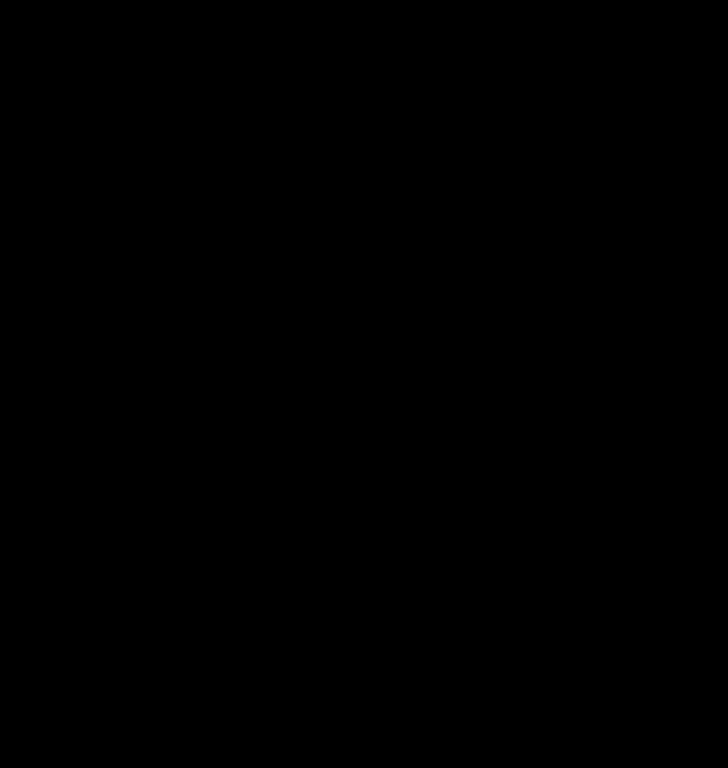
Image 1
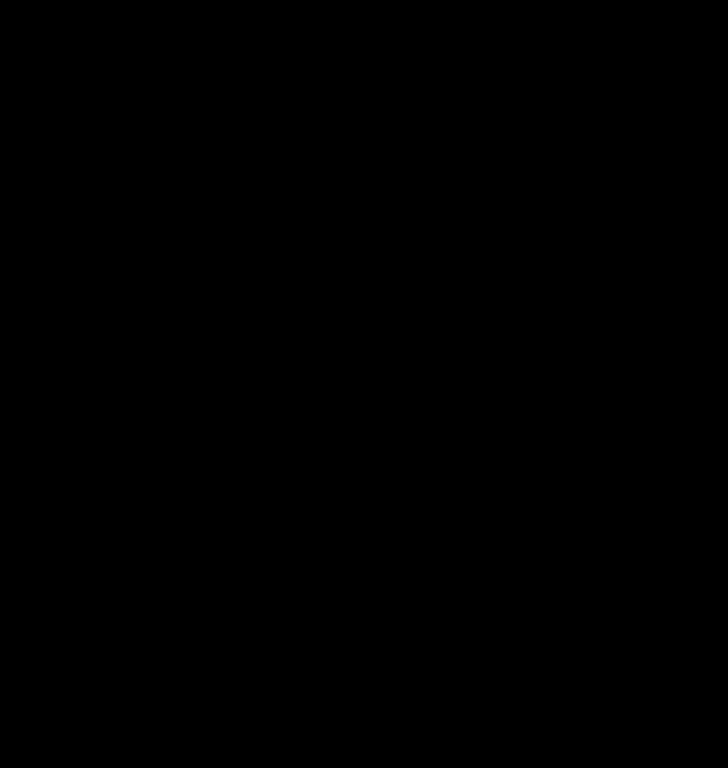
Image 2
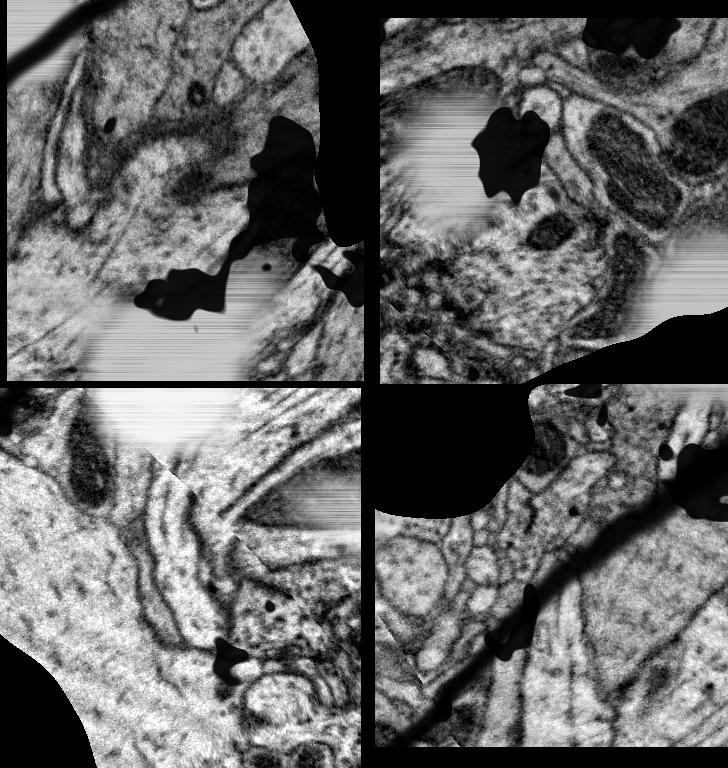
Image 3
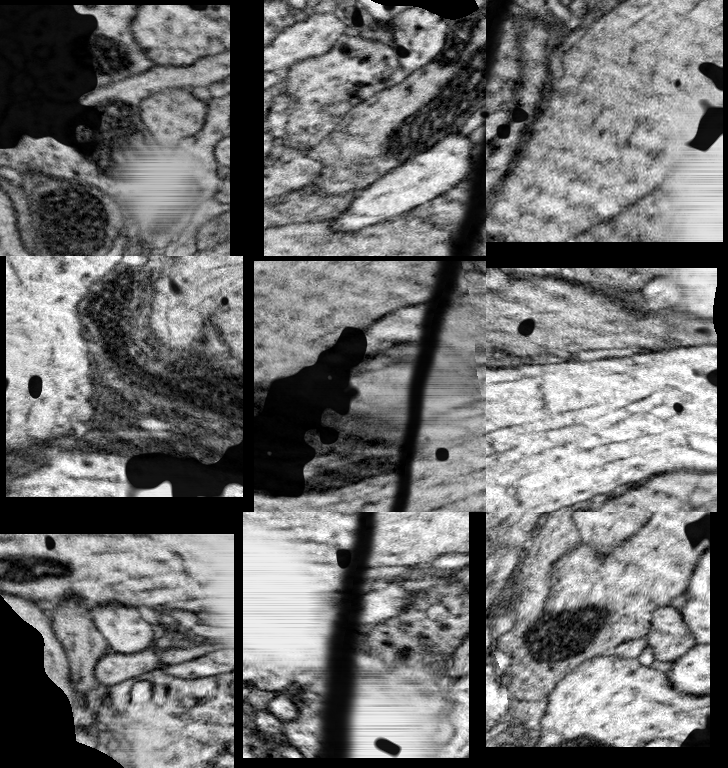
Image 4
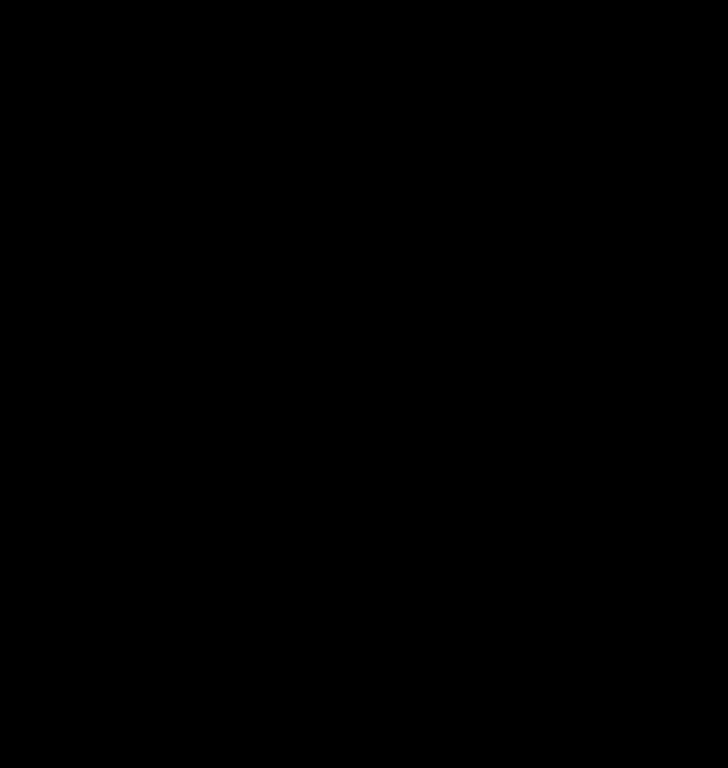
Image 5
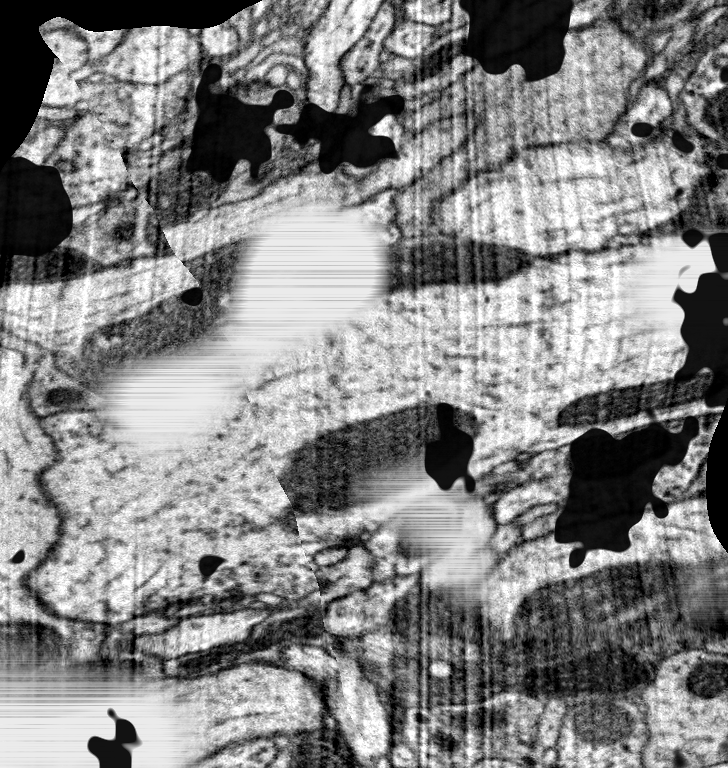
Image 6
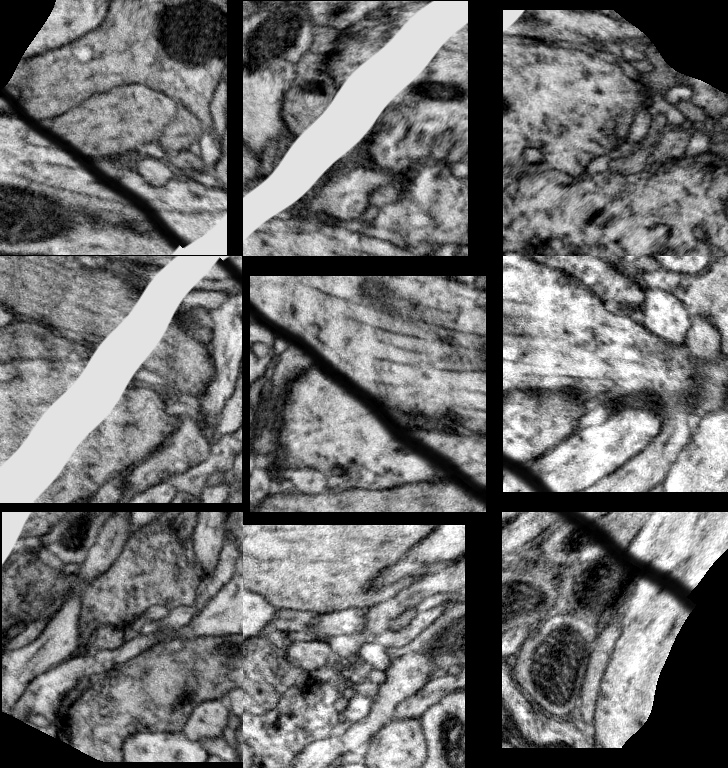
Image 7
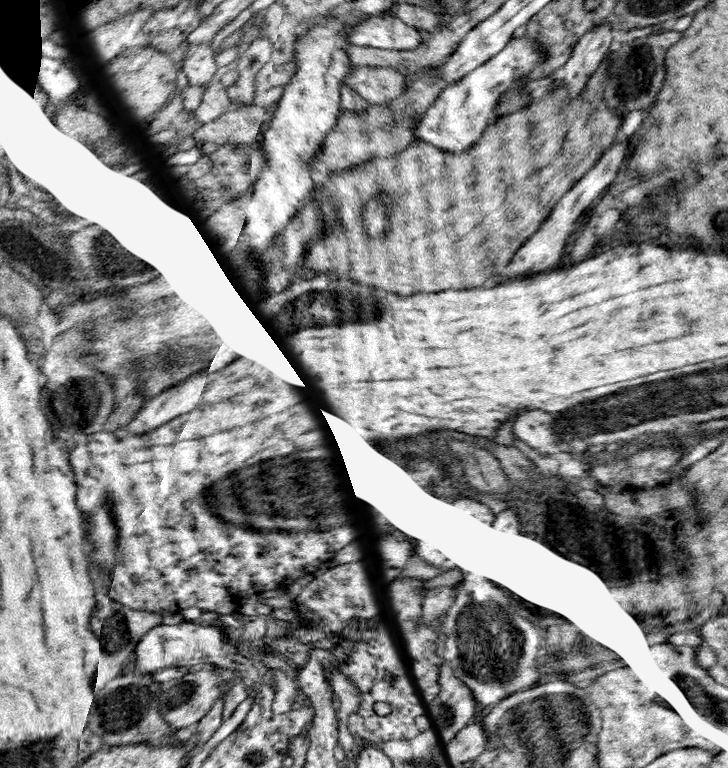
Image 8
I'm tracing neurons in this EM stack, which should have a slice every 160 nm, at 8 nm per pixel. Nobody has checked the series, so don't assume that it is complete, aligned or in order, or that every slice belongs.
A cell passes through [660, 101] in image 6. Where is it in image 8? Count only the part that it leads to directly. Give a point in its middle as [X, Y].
[543, 251]

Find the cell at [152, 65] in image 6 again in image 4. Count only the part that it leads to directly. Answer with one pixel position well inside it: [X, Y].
[176, 115]

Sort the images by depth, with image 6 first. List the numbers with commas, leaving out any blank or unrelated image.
6, 8, 3, 7, 4

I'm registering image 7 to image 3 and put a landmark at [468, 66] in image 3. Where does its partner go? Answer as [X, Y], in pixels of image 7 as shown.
[361, 318]

